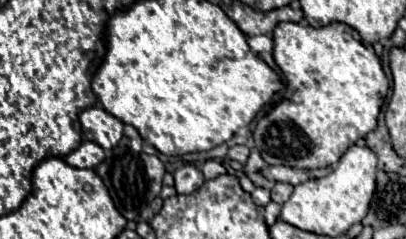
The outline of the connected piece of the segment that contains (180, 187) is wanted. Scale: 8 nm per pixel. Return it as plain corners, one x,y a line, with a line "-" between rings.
182,165
180,169
176,169
174,173
174,187
180,195
188,195
188,193
194,193
202,183
204,183
204,177
202,173
192,167
192,165

